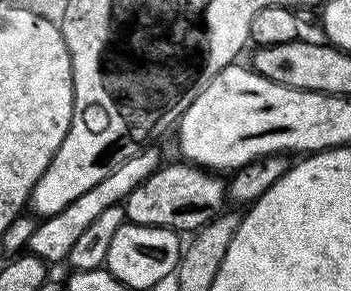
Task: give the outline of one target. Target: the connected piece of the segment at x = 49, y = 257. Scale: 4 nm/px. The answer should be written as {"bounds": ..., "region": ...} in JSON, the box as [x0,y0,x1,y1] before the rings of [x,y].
{"bounds":[25,153,145,264],"region":[[[138,153],[129,160],[125,160],[125,164],[121,164],[121,168],[117,168],[105,180],[101,180],[101,184],[93,184],[89,192],[81,192],[81,196],[77,196],[77,200],[73,200],[69,208],[61,208],[61,212],[42,219],[36,225],[33,236],[25,239],[26,249],[36,257],[42,258],[47,264],[61,260],[63,262],[68,257],[73,244],[84,235],[85,230],[98,220],[103,212],[126,203],[127,197],[139,187],[145,177],[143,157],[142,153]]]}

